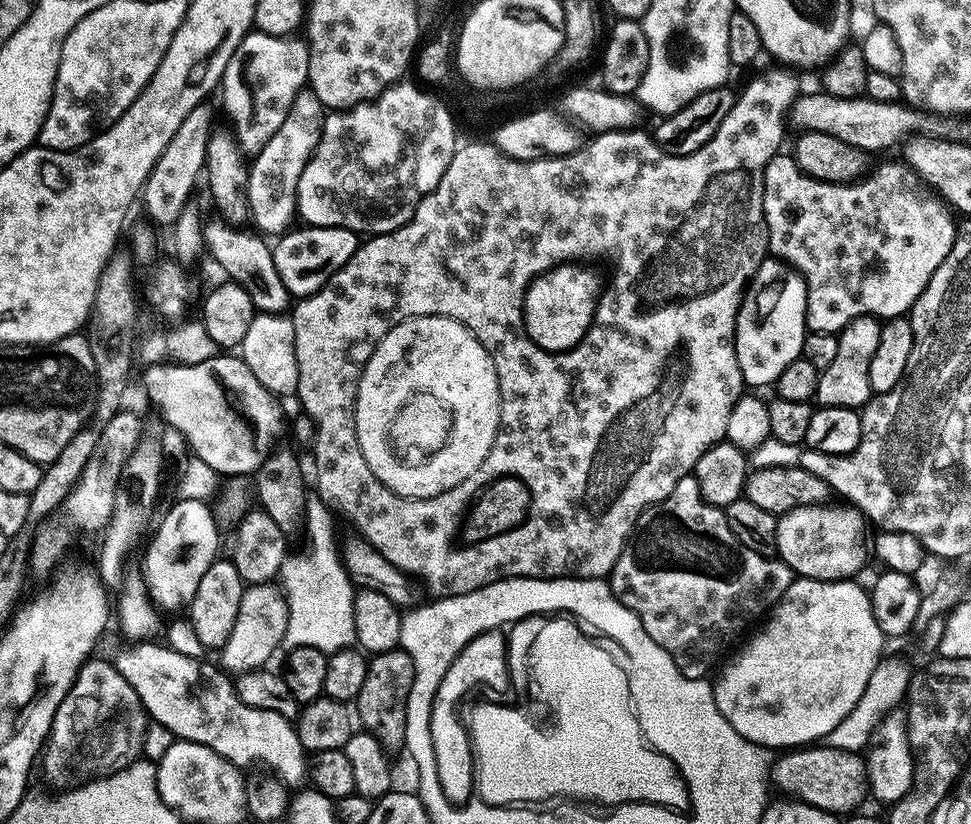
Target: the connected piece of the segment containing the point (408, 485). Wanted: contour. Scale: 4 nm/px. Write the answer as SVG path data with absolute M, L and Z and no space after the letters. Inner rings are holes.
M412 316L410 319L396 324L380 339L374 354L367 360L362 370L362 378L358 382L358 394L356 395L356 437L358 446L366 458L366 466L382 484L392 486L396 492L408 494L408 496L436 496L436 492L454 488L454 484L462 482L474 472L474 466L480 463L490 454L490 450L496 441L496 435L500 429L500 387L498 386L498 374L494 370L493 359L468 328L449 316ZM382 368L464 368L458 372L454 382L454 400L448 408L450 424L446 430L446 436L440 444L434 448L420 448L410 444L398 444L396 442L396 420L400 406L406 406L406 384L404 390L392 390L392 378L386 378L382 374Z

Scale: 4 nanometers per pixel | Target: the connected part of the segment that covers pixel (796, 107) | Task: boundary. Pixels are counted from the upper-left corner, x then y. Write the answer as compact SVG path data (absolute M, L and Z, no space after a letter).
M823 90L797 95L790 109L790 124L800 132L817 132L818 134L834 134L834 138L842 138L842 142L850 142L850 146L858 146L863 152L875 154L883 148L892 148L906 140L911 134L921 131L926 119L923 111L917 110L907 103L874 102L867 98L847 100L834 98Z

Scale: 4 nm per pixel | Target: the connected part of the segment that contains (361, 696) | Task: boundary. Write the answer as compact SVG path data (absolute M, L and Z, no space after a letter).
M399 647L388 652L377 652L368 661L366 682L362 682L362 690L356 695L354 712L362 723L363 731L369 732L384 747L384 751L395 754L405 747L406 710L410 698L410 686L414 686L414 662L410 654Z

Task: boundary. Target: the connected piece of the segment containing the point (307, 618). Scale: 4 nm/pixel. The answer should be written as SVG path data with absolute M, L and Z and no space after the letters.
M324 532L320 536L320 556L289 555L280 567L282 591L288 597L288 625L283 647L291 650L310 646L325 654L338 652L356 644L354 630L354 581L344 569L338 544Z

